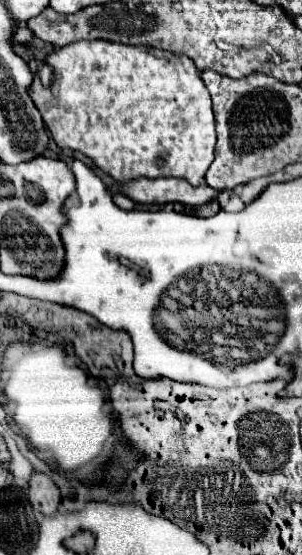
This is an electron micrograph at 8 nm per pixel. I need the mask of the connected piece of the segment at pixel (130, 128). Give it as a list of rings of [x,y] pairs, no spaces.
[[[93,39],[93,41],[75,41],[71,45],[61,47],[59,51],[51,53],[45,59],[51,67],[53,67],[53,81],[49,87],[43,87],[39,83],[39,79],[33,81],[31,85],[31,99],[35,103],[35,107],[39,109],[45,127],[51,131],[55,143],[59,147],[65,149],[73,149],[83,153],[85,157],[89,157],[99,169],[103,169],[107,175],[111,175],[115,181],[129,181],[135,177],[177,177],[177,179],[185,179],[191,185],[199,185],[201,179],[205,177],[205,171],[209,169],[209,165],[213,163],[213,147],[215,147],[215,123],[213,123],[213,109],[211,109],[211,97],[209,91],[205,87],[205,83],[201,81],[201,73],[197,71],[197,67],[193,65],[193,61],[185,55],[179,53],[169,53],[169,51],[161,51],[161,49],[153,49],[153,47],[143,47],[143,45],[123,45],[123,43],[115,43],[115,41],[107,41],[107,39]]]

